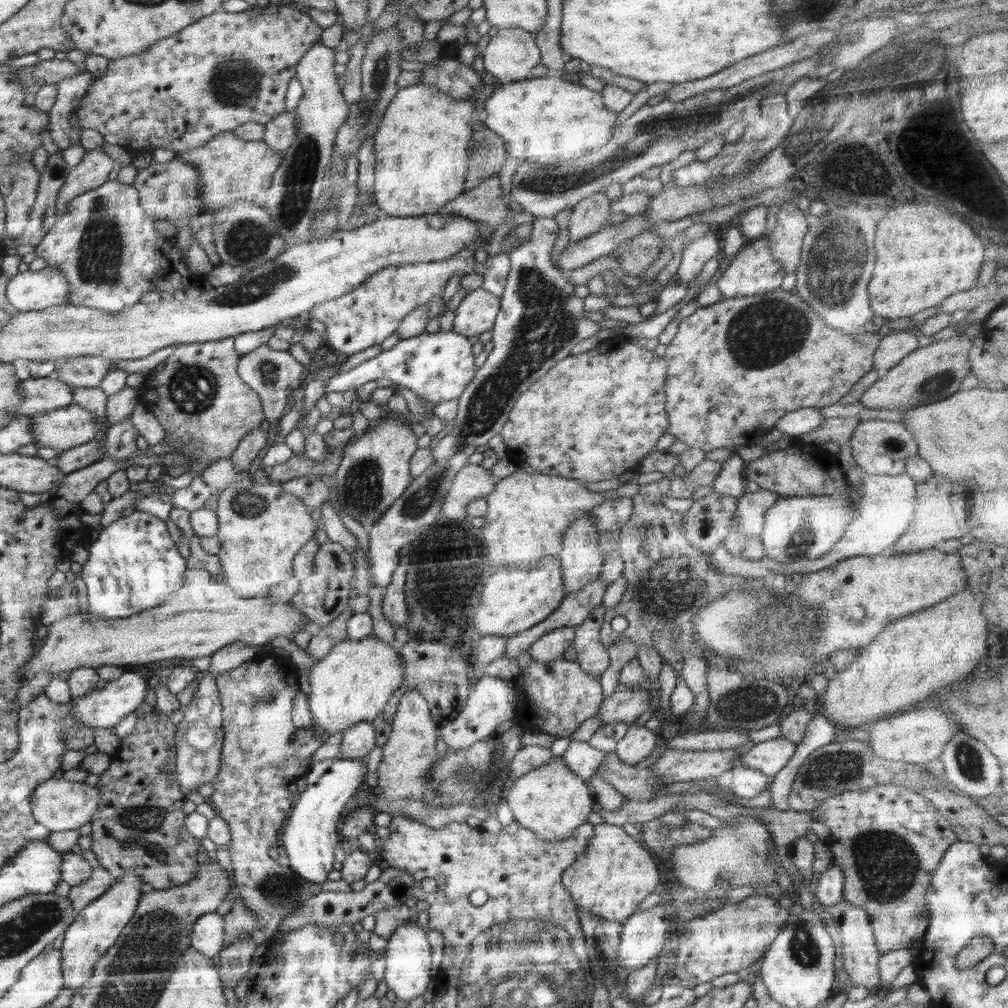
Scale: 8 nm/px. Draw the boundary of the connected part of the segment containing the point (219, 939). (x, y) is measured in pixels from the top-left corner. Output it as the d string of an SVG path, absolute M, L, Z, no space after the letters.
M216 911L199 916L191 932L191 947L216 961L224 944L224 919Z

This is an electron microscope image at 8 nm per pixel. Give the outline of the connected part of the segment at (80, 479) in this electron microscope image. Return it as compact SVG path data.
M105 458L84 469L76 470L64 476L54 497L68 499L70 502L83 501L88 494L96 489L102 480L109 480L112 474L129 468L128 460L112 460Z

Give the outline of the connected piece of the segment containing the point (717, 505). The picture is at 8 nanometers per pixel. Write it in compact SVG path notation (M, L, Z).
M713 491L695 500L683 517L682 528L686 540L704 552L718 548L728 534L726 528L732 522L736 504L738 498L734 495Z

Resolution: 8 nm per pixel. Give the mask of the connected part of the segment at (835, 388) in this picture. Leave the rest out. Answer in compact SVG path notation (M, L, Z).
M781 288L772 292L754 294L749 297L722 298L712 305L700 307L693 312L690 317L684 318L678 324L678 333L670 344L666 346L666 357L668 370L665 375L664 394L666 394L666 414L669 420L667 433L672 434L675 440L681 440L688 447L696 447L704 452L726 447L742 447L756 444L755 441L765 433L774 428L779 418L793 410L802 408L816 408L821 410L840 401L842 397L848 395L850 390L865 374L874 370L873 356L878 348L881 337L878 332L873 333L860 330L856 334L844 334L840 330L834 330L826 326L820 316L810 308L799 294L794 296Z

